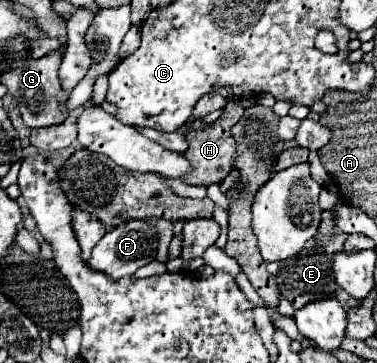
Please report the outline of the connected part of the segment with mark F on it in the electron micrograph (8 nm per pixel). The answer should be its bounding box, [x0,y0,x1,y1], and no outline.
[86,220,158,280]

